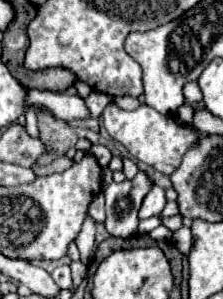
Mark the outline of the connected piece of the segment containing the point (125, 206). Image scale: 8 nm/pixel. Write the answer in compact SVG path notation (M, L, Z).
M143 170L137 172L137 176L133 180L125 180L121 184L111 182L105 188L105 212L107 212L107 220L105 220L105 228L111 236L117 238L129 238L137 232L139 226L139 206L143 202L143 198L147 196L147 190L151 190L155 182L151 180L151 176Z

